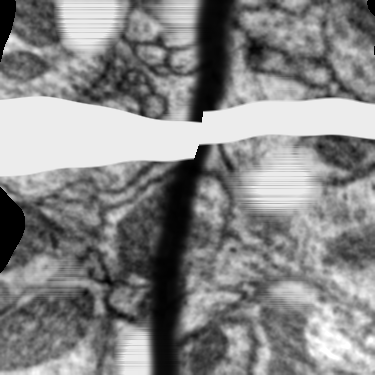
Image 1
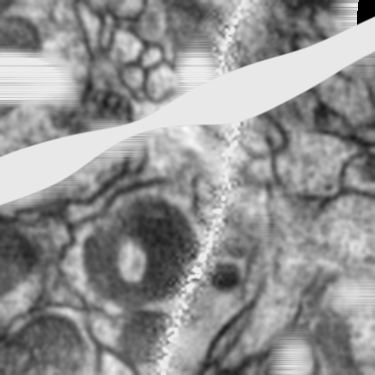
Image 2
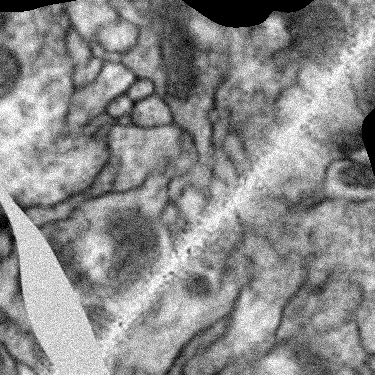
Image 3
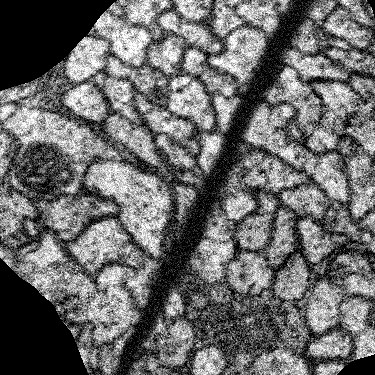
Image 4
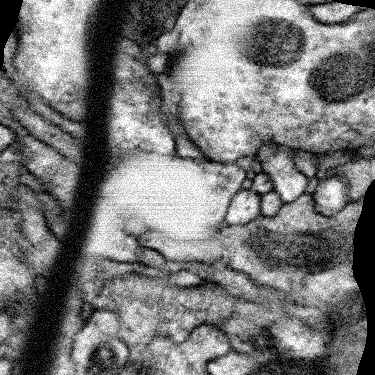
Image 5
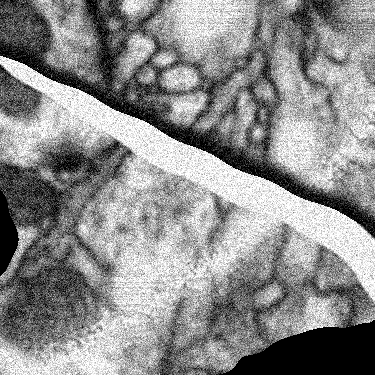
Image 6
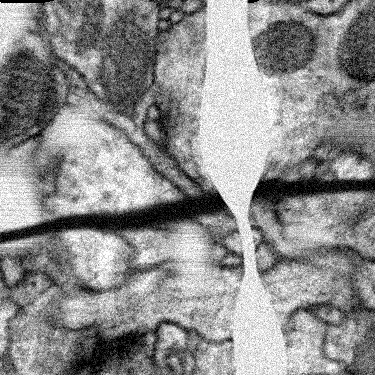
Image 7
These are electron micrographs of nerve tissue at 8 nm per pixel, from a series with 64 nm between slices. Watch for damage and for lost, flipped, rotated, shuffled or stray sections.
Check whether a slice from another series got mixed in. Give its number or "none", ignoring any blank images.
4

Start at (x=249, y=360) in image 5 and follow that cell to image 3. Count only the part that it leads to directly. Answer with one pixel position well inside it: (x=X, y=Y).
(x=323, y=43)

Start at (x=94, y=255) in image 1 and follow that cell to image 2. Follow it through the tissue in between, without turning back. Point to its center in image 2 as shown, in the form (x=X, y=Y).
(x=57, y=291)

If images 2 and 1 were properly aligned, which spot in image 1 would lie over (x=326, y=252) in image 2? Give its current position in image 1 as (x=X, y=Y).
(x=282, y=252)

